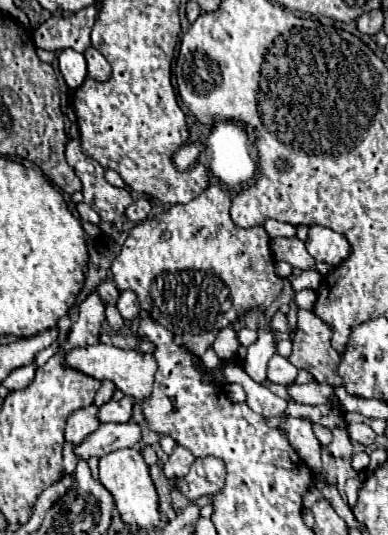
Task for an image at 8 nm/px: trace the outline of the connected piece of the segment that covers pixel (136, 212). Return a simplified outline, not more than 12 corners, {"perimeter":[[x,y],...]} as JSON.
{"perimeter":[[140,198],[126,208],[126,218],[142,222],[150,214],[148,198]]}

